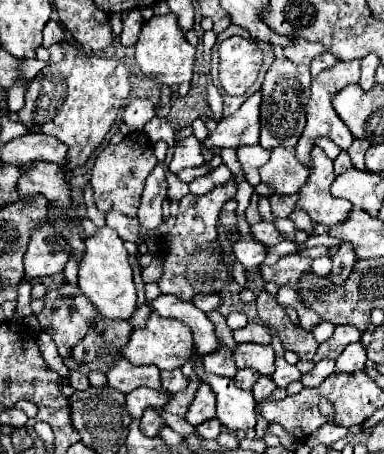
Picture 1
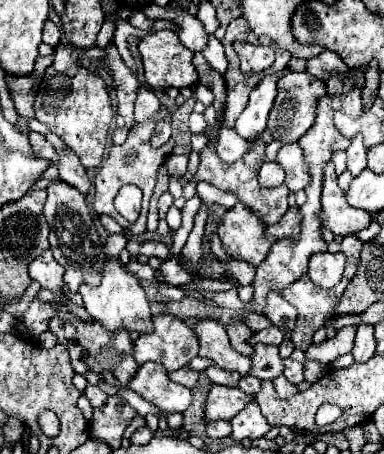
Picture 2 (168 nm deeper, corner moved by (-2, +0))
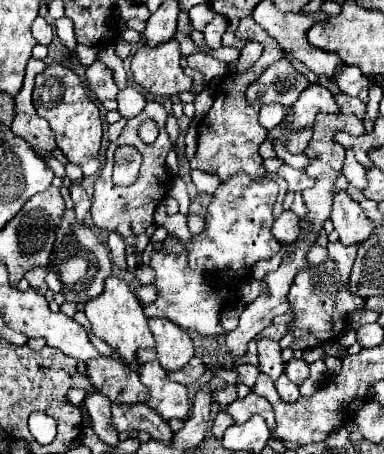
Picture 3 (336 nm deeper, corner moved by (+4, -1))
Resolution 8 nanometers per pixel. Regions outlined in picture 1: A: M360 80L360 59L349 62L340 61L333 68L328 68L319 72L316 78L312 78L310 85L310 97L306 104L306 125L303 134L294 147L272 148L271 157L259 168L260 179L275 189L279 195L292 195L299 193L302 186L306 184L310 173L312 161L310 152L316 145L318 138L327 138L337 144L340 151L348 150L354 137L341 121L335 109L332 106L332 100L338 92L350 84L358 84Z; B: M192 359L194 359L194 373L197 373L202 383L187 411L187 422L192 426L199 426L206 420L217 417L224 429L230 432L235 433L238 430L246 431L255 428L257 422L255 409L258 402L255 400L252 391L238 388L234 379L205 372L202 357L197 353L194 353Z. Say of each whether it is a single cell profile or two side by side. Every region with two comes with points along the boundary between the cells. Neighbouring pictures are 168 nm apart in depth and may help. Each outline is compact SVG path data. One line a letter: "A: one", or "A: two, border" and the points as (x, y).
A: two, border (294, 146), (296, 157), (309, 168)
B: two, border (202, 382), (204, 381), (212, 389), (215, 396), (216, 416)

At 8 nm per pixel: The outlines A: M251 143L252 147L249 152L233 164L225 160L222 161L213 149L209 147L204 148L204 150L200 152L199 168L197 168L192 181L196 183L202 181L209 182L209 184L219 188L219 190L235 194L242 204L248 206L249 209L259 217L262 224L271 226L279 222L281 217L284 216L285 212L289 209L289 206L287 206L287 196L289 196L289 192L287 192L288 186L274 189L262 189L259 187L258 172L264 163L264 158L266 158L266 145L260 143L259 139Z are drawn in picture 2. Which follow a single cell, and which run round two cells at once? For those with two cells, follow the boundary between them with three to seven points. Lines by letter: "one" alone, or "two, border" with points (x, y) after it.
A: one

